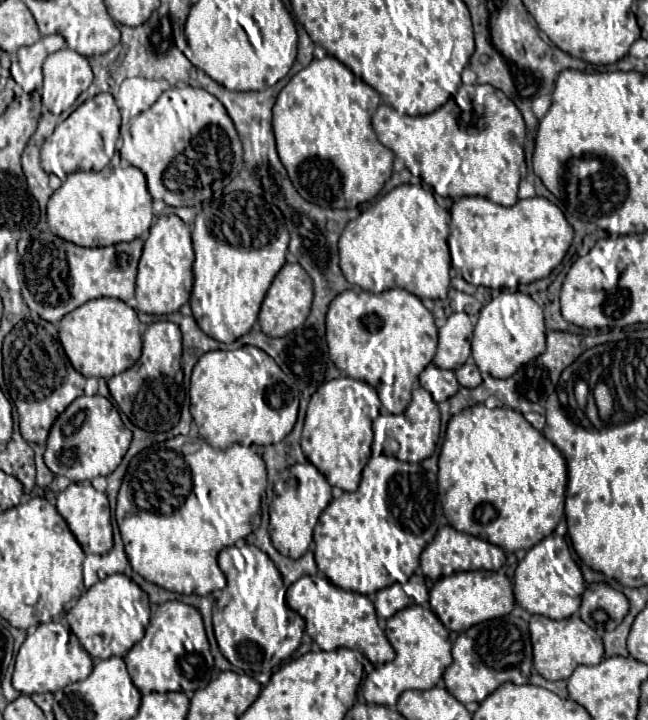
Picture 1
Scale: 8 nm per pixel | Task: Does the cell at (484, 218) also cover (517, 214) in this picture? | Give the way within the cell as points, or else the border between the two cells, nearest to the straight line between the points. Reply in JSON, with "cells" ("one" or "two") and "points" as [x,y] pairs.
{"cells":"one","points":[[501,223]]}

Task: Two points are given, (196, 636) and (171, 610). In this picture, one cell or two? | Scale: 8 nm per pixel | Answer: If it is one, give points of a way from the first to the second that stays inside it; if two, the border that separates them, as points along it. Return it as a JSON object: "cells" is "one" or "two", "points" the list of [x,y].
{"cells":"one","points":[[182,624]]}

